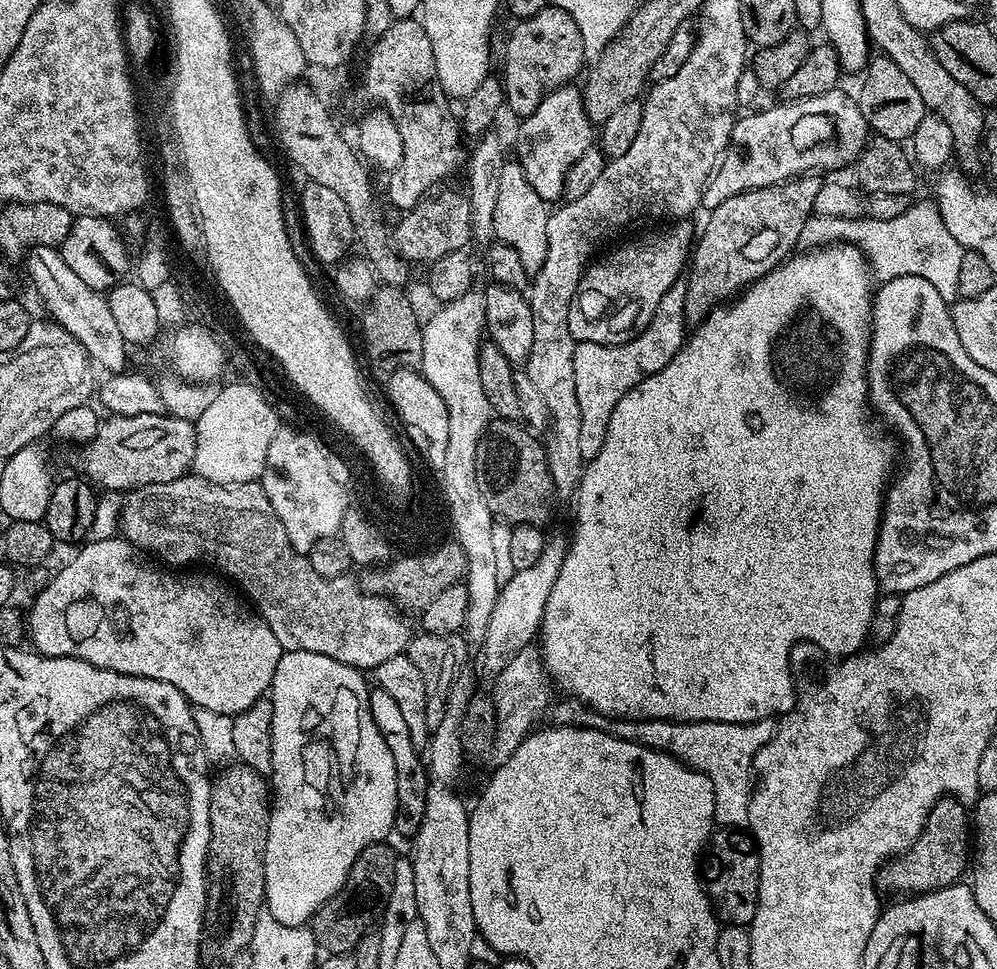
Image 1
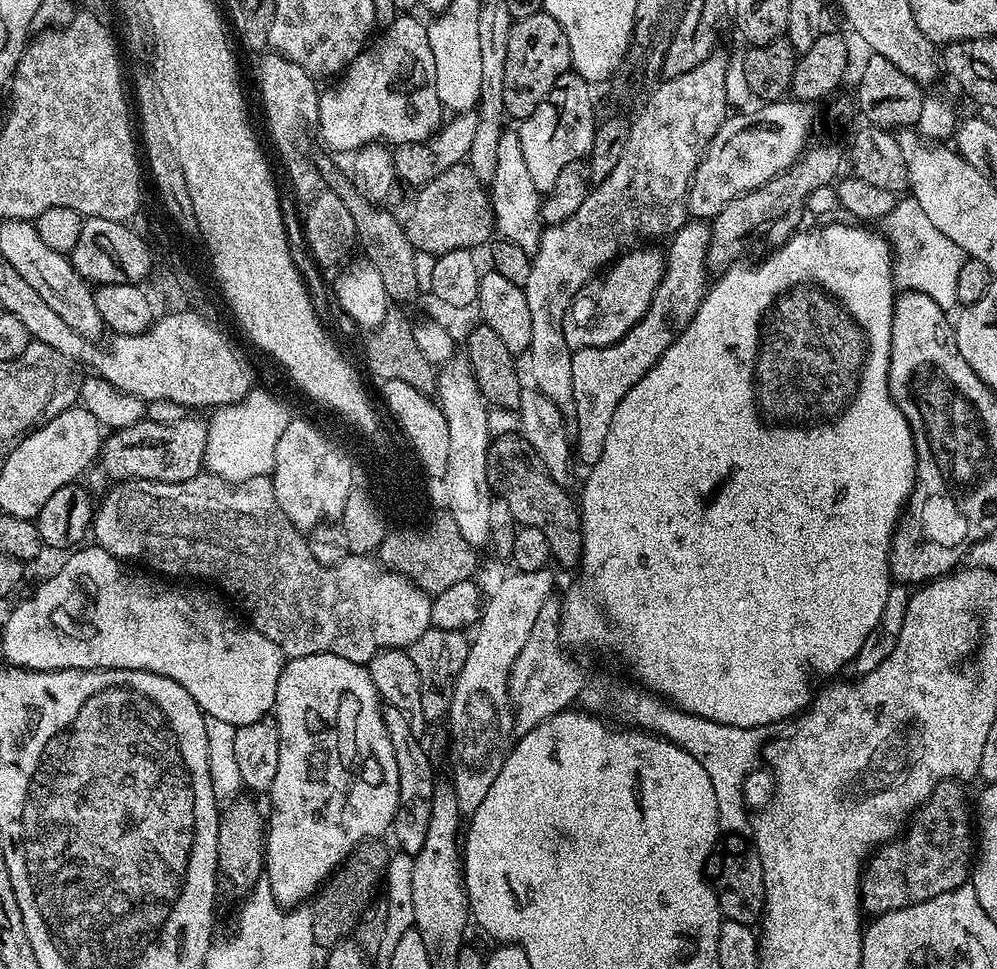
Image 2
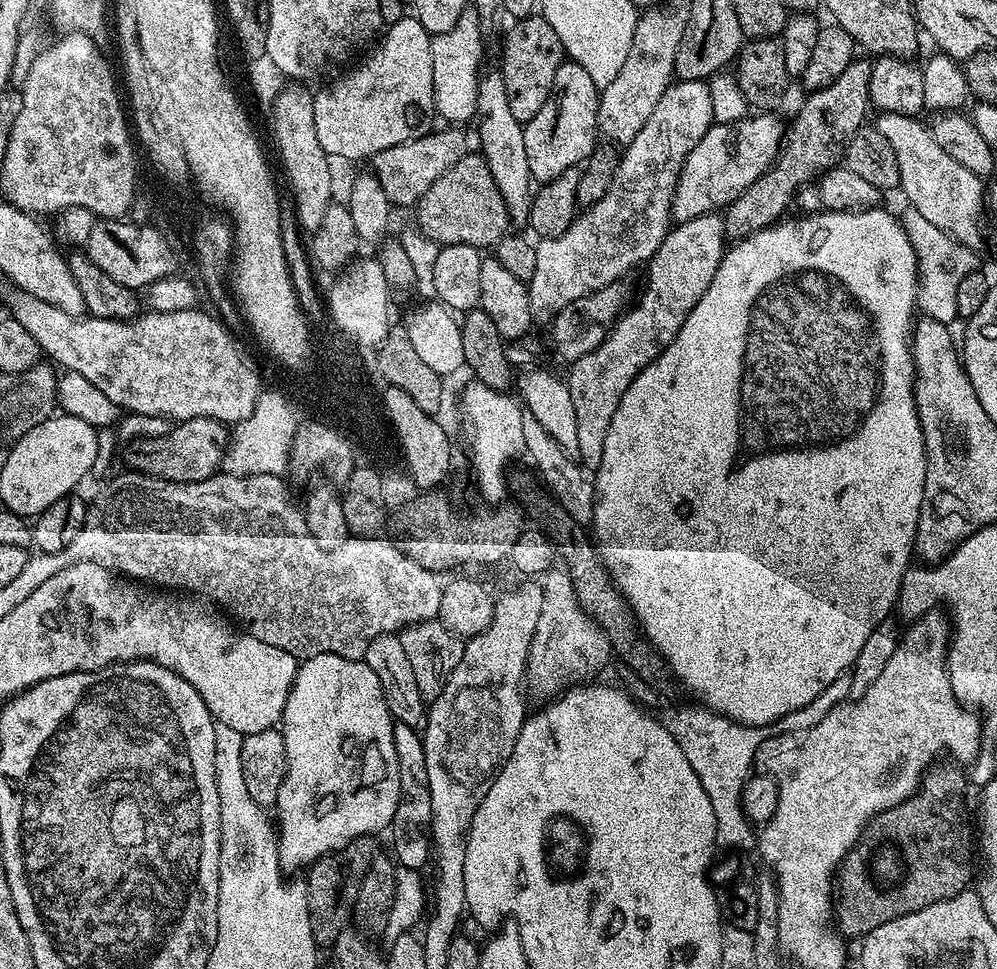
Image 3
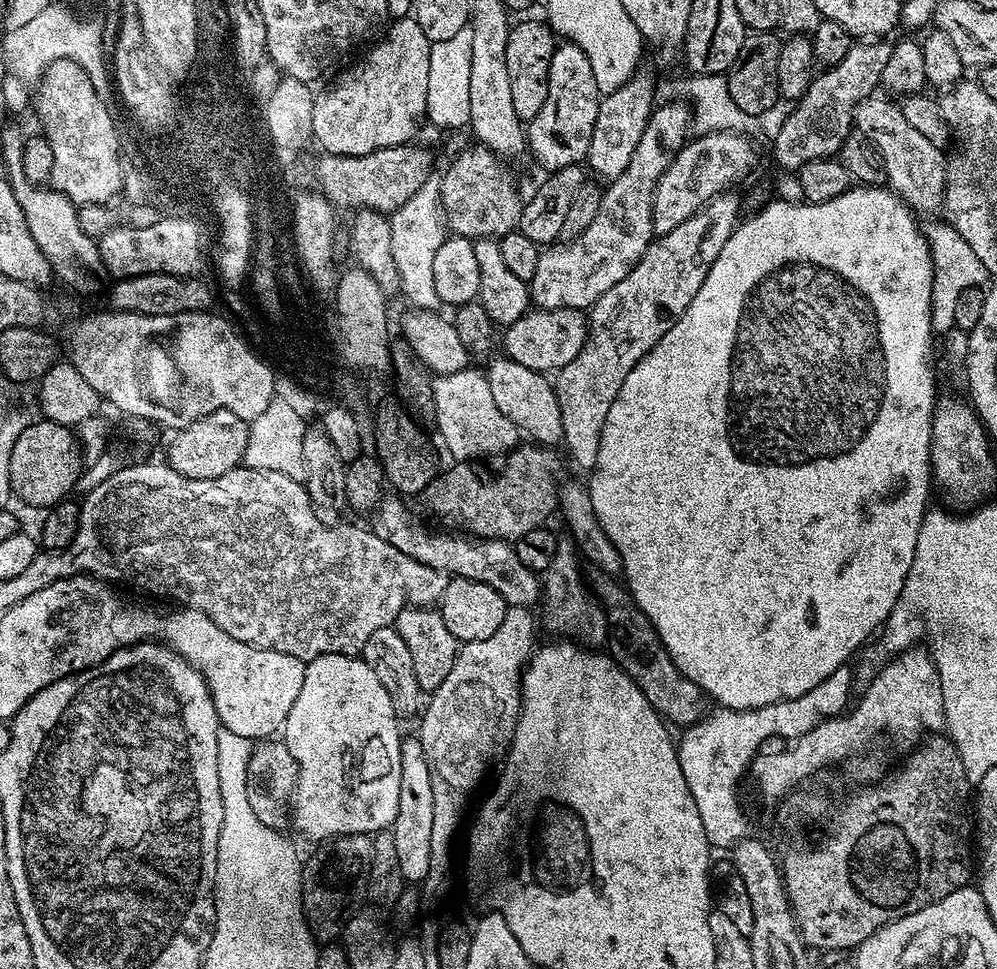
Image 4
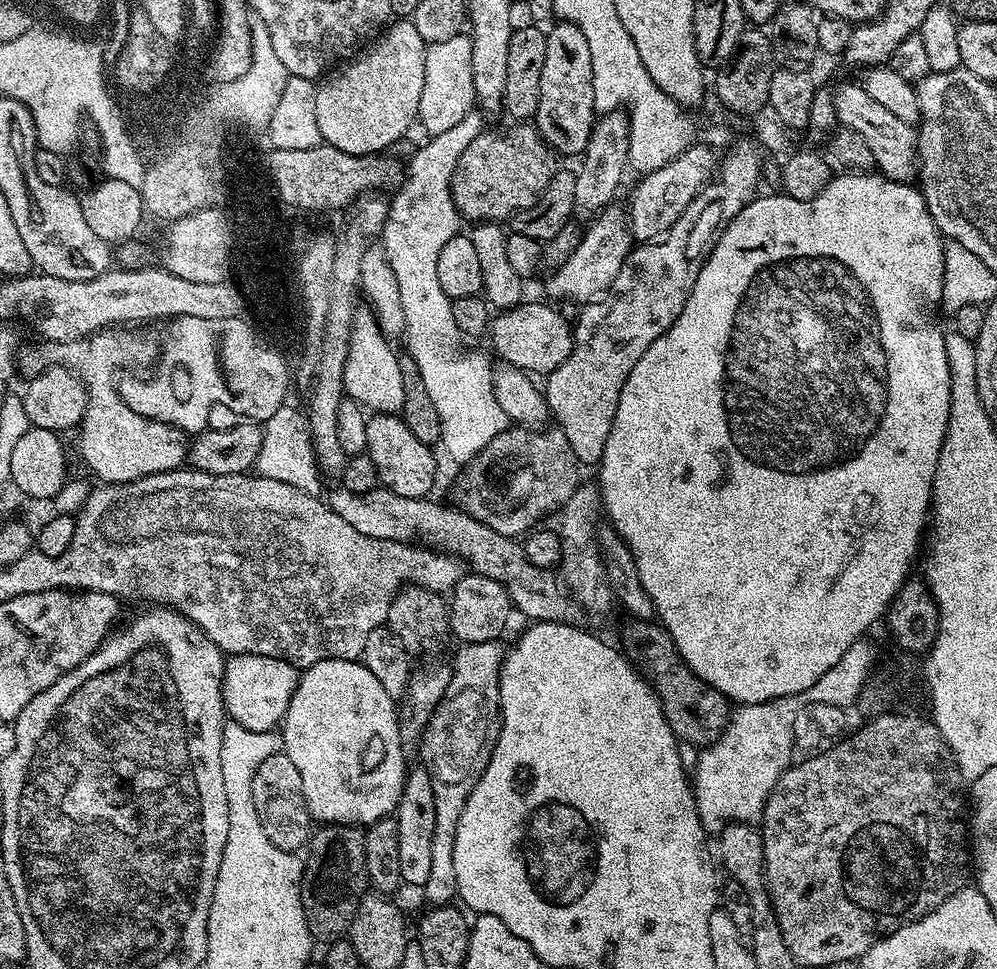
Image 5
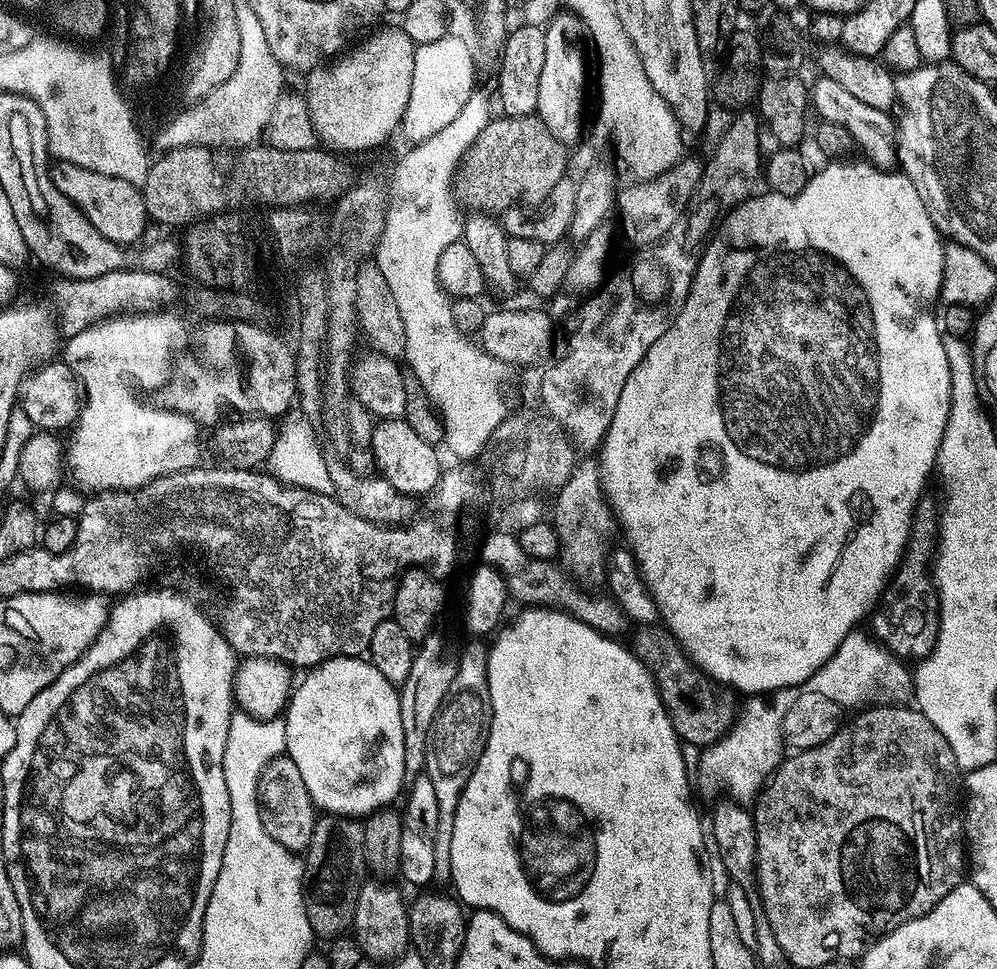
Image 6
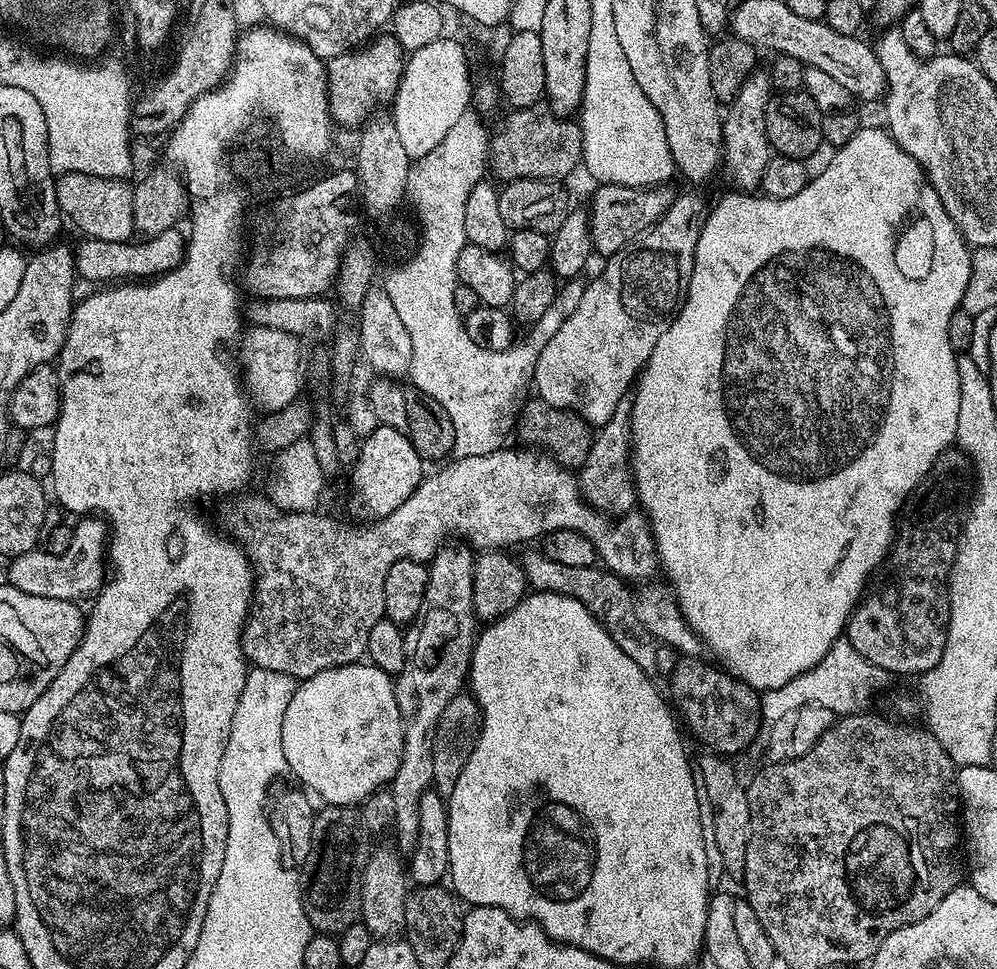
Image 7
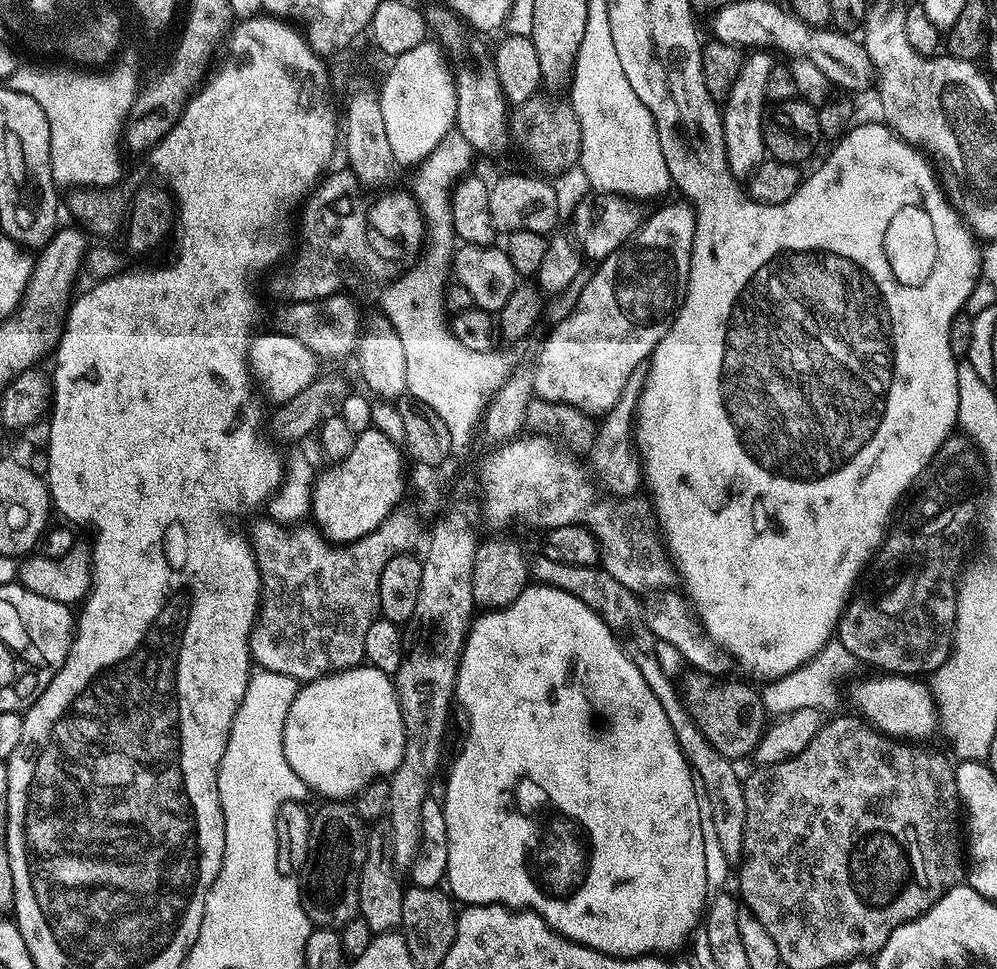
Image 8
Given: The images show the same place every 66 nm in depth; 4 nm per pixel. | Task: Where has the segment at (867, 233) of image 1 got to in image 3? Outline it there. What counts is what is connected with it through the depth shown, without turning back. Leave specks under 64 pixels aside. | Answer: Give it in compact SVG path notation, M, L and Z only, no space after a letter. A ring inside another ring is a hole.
M911 206L905 207L902 223L906 230L906 238L910 238L910 246L914 246L916 255L919 311L929 320L951 325L957 319L955 302L958 286L961 285L962 278L977 271L977 253L950 234L938 230L938 226L926 222L926 218L922 218L922 214L918 214L918 210Z

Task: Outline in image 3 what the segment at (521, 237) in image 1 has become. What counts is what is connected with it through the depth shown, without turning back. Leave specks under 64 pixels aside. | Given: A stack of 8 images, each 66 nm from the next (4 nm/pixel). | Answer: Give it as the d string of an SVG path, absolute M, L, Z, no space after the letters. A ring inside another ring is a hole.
M498 70L485 71L480 77L476 116L480 120L479 151L487 160L494 180L498 182L498 188L508 207L508 219L513 225L527 225L534 195L534 181L530 174L530 161L526 159L524 125L518 122L518 118L514 118L510 110L510 101L506 98L506 82Z

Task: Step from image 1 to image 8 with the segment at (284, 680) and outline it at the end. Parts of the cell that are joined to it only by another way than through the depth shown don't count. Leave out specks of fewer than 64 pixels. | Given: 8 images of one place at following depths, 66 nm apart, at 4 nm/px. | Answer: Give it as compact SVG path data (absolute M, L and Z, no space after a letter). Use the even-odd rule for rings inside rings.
M371 666L347 668L345 672L307 681L297 691L286 716L284 753L294 774L298 774L298 778L302 778L309 789L316 791L317 788L324 798L332 802L355 797L356 793L372 782L374 774L391 773L394 758L399 758L404 753L405 746L404 719L393 677Z

